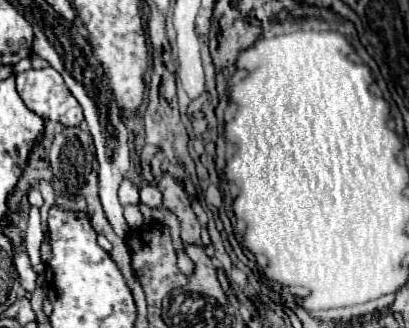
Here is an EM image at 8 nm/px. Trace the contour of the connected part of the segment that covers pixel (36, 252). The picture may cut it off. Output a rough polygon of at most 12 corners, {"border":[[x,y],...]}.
{"border":[[30,208],[26,248],[36,272],[40,260],[42,226],[38,208]]}

